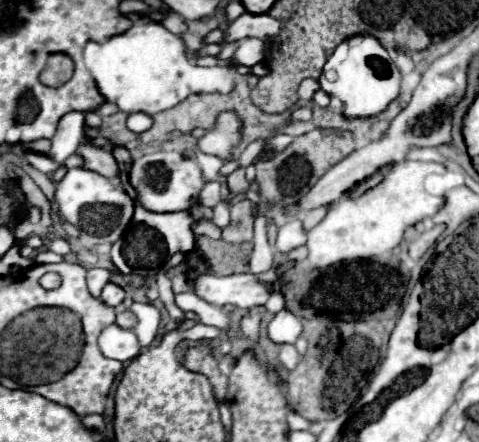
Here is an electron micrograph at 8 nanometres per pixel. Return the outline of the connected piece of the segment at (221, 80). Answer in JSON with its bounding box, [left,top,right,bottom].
[84,22,234,114]

